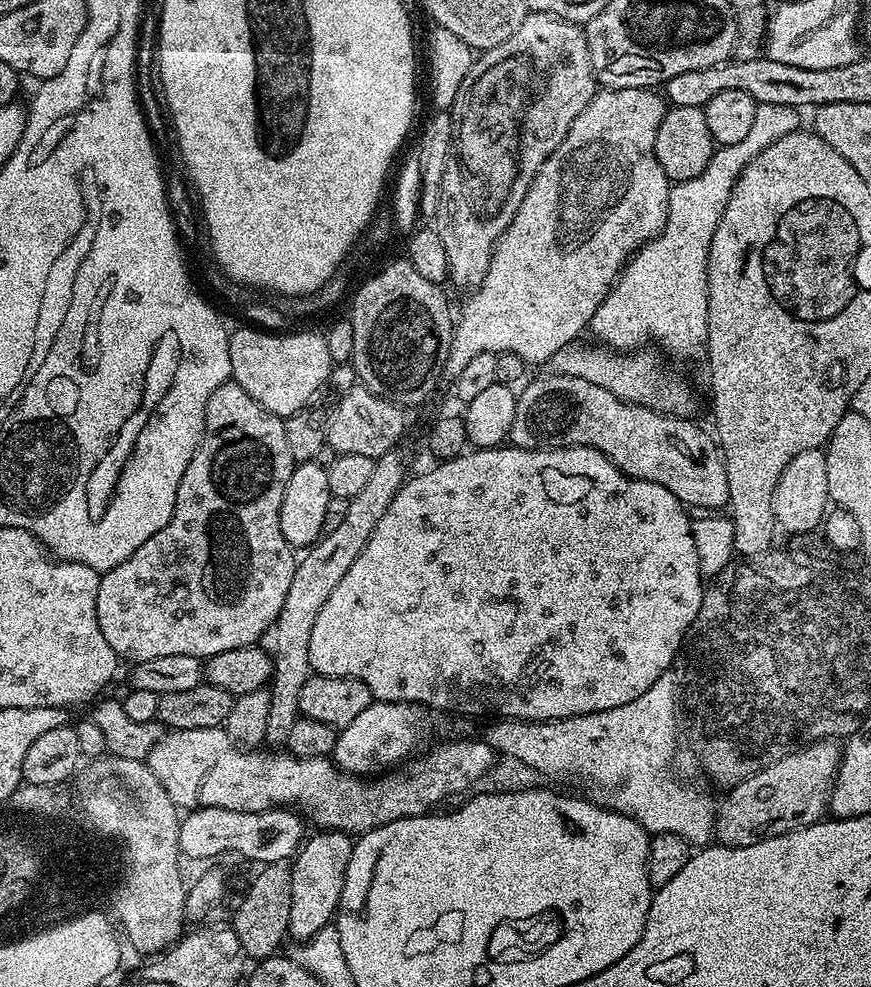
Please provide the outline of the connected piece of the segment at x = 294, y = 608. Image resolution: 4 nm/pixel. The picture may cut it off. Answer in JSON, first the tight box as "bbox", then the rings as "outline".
{"bbox":[263,450,409,745],"outline":[[[400,450],[375,457],[370,483],[348,501],[342,523],[336,529],[324,532],[320,539],[305,551],[308,553],[297,559],[289,593],[286,594],[286,601],[274,625],[276,650],[272,652],[273,678],[270,682],[270,714],[266,717],[266,734],[263,741],[265,745],[287,745],[290,730],[294,727],[294,722],[301,717],[302,686],[306,686],[308,677],[313,675],[310,666],[310,633],[314,630],[314,622],[318,619],[318,613],[322,611],[326,598],[330,598],[330,593],[334,591],[334,586],[342,582],[346,570],[354,566],[354,558],[358,558],[366,542],[370,542],[370,534],[374,534],[374,526],[378,526],[390,502],[394,502],[398,490],[406,482],[406,477],[409,475],[407,472],[408,464],[404,461]]]}

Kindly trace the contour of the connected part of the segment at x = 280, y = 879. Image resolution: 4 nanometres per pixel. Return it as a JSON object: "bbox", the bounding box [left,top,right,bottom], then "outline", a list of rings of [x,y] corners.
{"bbox":[230,864,292,962],"outline":[[[269,864],[261,867],[259,871],[253,878],[244,901],[237,906],[236,917],[230,920],[230,927],[237,934],[243,955],[248,958],[253,956],[253,961],[256,962],[281,951],[280,943],[288,936],[292,889],[292,874],[284,864]]]}

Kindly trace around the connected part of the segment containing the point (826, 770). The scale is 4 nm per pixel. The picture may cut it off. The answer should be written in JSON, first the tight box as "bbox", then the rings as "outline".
{"bbox":[715,739,841,848],"outline":[[[835,739],[813,740],[787,752],[783,758],[775,760],[758,774],[746,778],[738,786],[727,789],[725,796],[728,797],[722,802],[720,800],[715,809],[715,839],[728,848],[754,846],[754,842],[762,842],[766,838],[774,838],[811,824],[821,823],[830,808],[832,788],[836,784],[841,755],[841,745]]]}

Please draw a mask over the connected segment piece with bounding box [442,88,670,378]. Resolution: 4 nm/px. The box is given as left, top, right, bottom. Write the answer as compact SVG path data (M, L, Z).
M610 88L597 91L595 98L586 106L586 110L582 110L582 114L578 114L578 118L574 118L574 126L570 126L570 130L566 134L566 138L562 138L558 150L554 154L550 154L550 158L546 158L546 162L542 162L526 198L522 198L522 206L518 206L518 212L514 214L510 226L497 240L496 248L490 258L490 266L480 280L480 285L469 295L472 297L465 302L464 309L458 312L458 319L454 324L454 346L447 349L446 359L442 365L443 371L449 372L449 377L455 378L462 370L462 366L466 366L466 362L470 362L470 358L483 352L497 354L513 352L518 354L518 358L524 360L525 365L547 365L552 356L558 354L558 350L562 350L567 344L577 343L583 337L580 335L586 332L591 325L598 306L602 306L606 294L611 290L617 276L626 267L628 261L640 247L655 240L658 233L666 226L670 181L668 175L662 170L654 150L654 142L658 138L658 126L662 126L665 111L666 101L659 91L650 88Z

